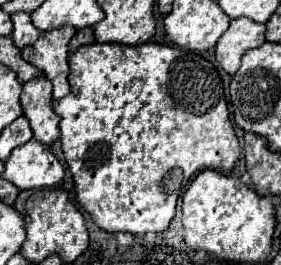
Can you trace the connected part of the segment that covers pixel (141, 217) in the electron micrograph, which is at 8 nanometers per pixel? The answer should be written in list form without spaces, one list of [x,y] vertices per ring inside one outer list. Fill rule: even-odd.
[[[92,43],[92,45],[82,45],[80,49],[76,49],[70,55],[70,93],[66,97],[62,97],[58,101],[56,113],[60,115],[60,139],[62,139],[62,149],[64,149],[64,157],[66,163],[72,171],[74,177],[74,185],[76,185],[76,199],[78,203],[84,207],[86,213],[92,215],[94,223],[110,233],[132,233],[132,235],[146,235],[146,233],[160,233],[164,231],[176,211],[176,203],[178,197],[182,193],[182,189],[186,189],[186,185],[190,183],[190,179],[202,171],[202,169],[216,169],[216,171],[230,171],[236,163],[236,159],[240,157],[240,143],[238,137],[234,133],[234,127],[230,123],[228,117],[228,105],[226,105],[226,97],[224,97],[224,89],[222,89],[222,81],[220,75],[216,71],[216,67],[206,61],[204,57],[190,53],[190,51],[182,51],[176,47],[168,47],[168,45],[158,45],[158,43],[146,43],[146,45],[108,45],[108,43]]]

